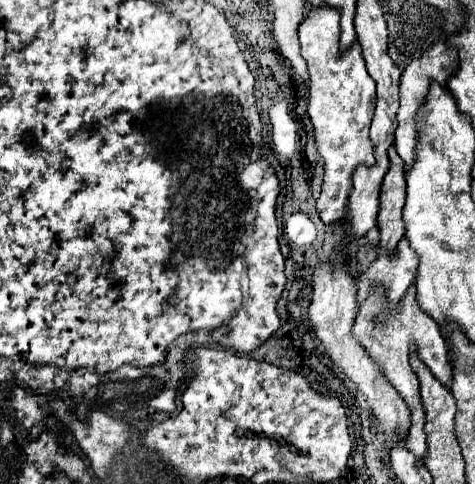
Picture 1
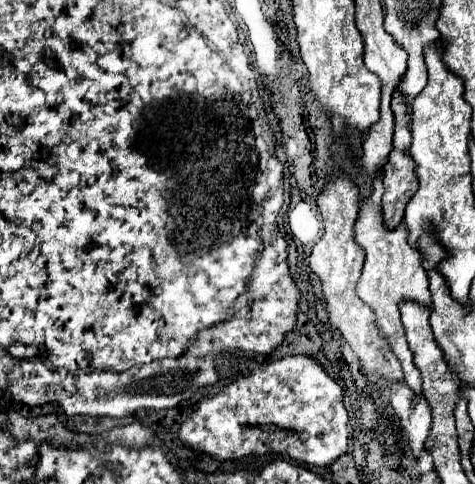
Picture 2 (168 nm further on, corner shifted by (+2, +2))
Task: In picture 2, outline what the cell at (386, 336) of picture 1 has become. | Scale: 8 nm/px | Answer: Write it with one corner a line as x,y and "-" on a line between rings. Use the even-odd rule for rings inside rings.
367,198
359,210
359,218
355,222
355,240
365,248
365,266
361,272
361,278
357,282
357,296
375,310
377,314
377,324
381,334
387,338
391,350
399,358
403,366
403,378
409,384
409,388
415,394
421,394
421,374
417,366
413,364
413,352
407,346
405,340
405,330
401,324
401,314
399,314
399,302
401,300
415,300
419,304
431,306
431,292
429,292
429,282
427,282
427,272
423,268
423,258
405,242
409,238
409,232
405,230
405,224
399,224
397,228
387,228
383,222
383,214
373,202

